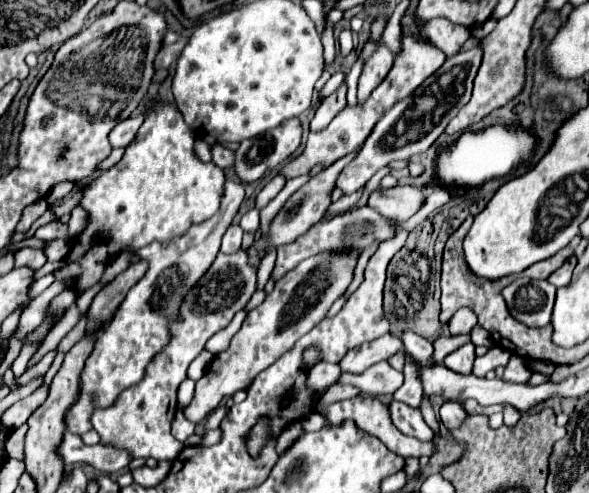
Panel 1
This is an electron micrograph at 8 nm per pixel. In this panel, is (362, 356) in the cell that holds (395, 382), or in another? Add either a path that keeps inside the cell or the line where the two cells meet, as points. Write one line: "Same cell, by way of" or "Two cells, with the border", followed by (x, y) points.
Two cells, with the border (341, 372), (360, 375), (363, 374), (368, 368), (370, 368), (370, 366), (373, 366), (374, 364), (383, 361), (388, 361)

